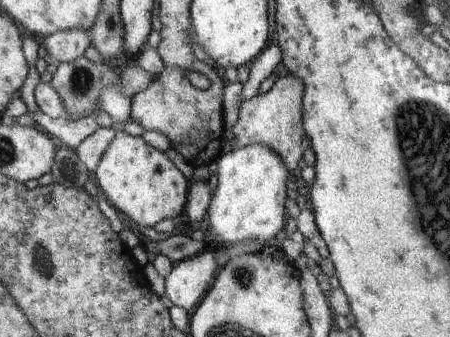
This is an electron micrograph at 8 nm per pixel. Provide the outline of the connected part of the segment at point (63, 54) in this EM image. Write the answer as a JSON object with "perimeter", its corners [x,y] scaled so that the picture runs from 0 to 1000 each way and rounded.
{"perimeter":[[[164,83],[109,104],[89,131],[107,157],[104,175],[133,193],[160,187],[187,166],[202,116],[191,89]]]}

